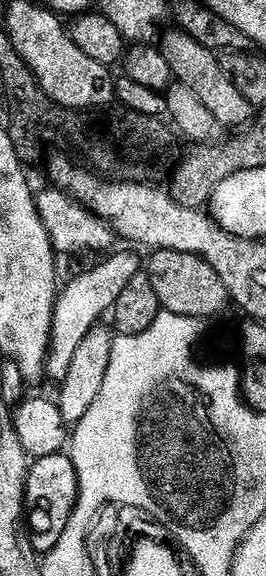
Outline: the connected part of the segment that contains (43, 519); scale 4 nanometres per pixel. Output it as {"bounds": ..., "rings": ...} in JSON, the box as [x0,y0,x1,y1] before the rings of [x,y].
{"bounds":[27,454,79,554],"rings":[[[56,454],[38,457],[27,470],[27,502],[29,509],[29,531],[35,551],[46,554],[61,542],[65,526],[79,501],[79,479],[70,455]]]}

